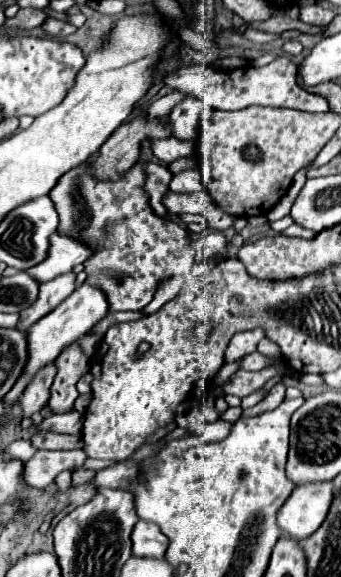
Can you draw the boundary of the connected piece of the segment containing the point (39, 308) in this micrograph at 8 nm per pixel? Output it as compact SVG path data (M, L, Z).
M68 272L68 274L62 274L54 280L50 280L50 282L40 284L38 300L34 304L30 304L30 308L20 312L20 320L18 320L16 328L26 332L34 322L38 322L42 316L52 312L58 304L62 304L62 300L66 300L76 288L74 280L76 280L76 276L72 272Z

